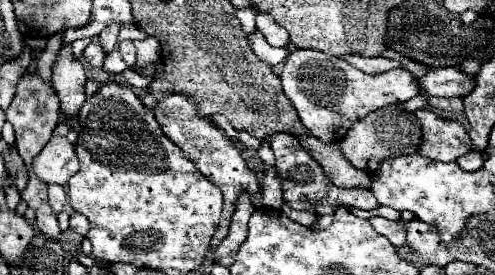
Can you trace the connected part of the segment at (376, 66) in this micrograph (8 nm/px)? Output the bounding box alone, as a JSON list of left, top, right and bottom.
[343,55,399,75]

